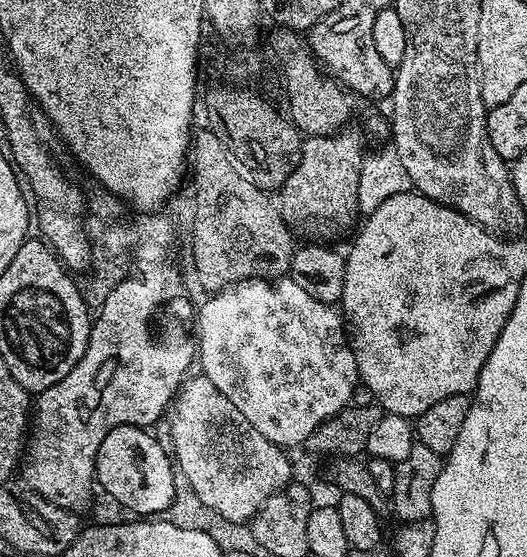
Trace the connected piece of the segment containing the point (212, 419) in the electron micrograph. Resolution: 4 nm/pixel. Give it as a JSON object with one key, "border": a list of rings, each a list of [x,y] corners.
{"border":[[[202,376],[188,377],[179,388],[179,393],[175,395],[173,409],[169,414],[171,423],[170,445],[175,445],[173,458],[177,463],[178,473],[182,481],[193,488],[197,500],[208,511],[220,514],[227,522],[250,523],[256,512],[269,500],[269,496],[282,490],[284,486],[292,481],[291,462],[286,458],[284,451],[275,446],[241,412],[237,412],[237,407],[233,400],[229,400],[227,394],[222,394],[213,384],[213,380]]]}

